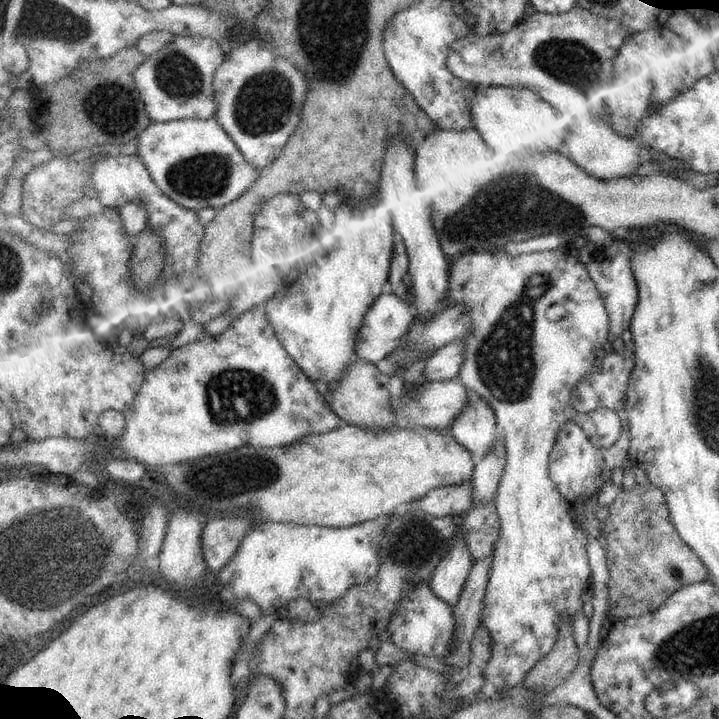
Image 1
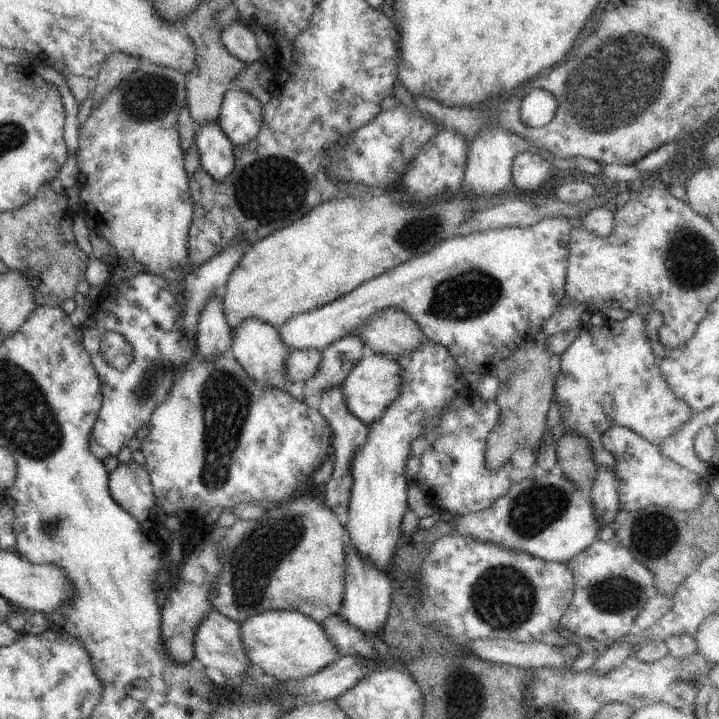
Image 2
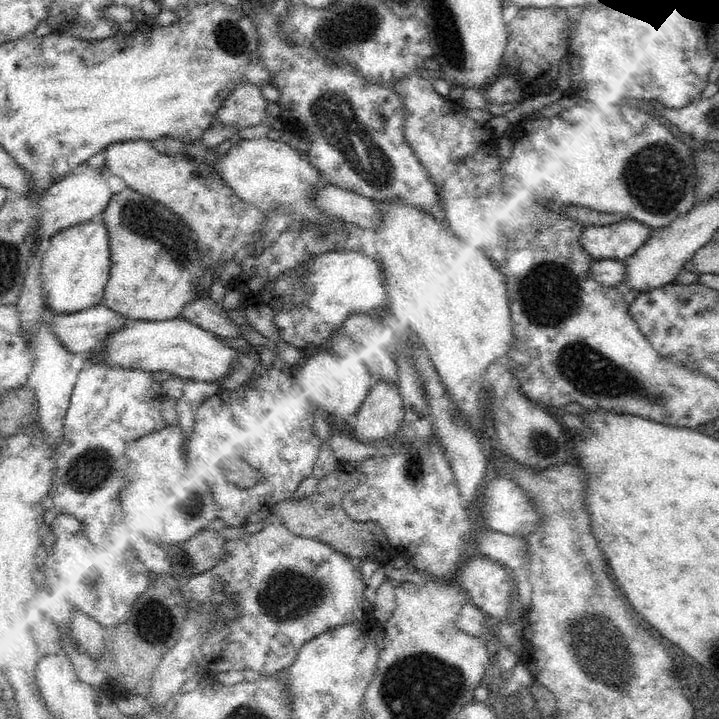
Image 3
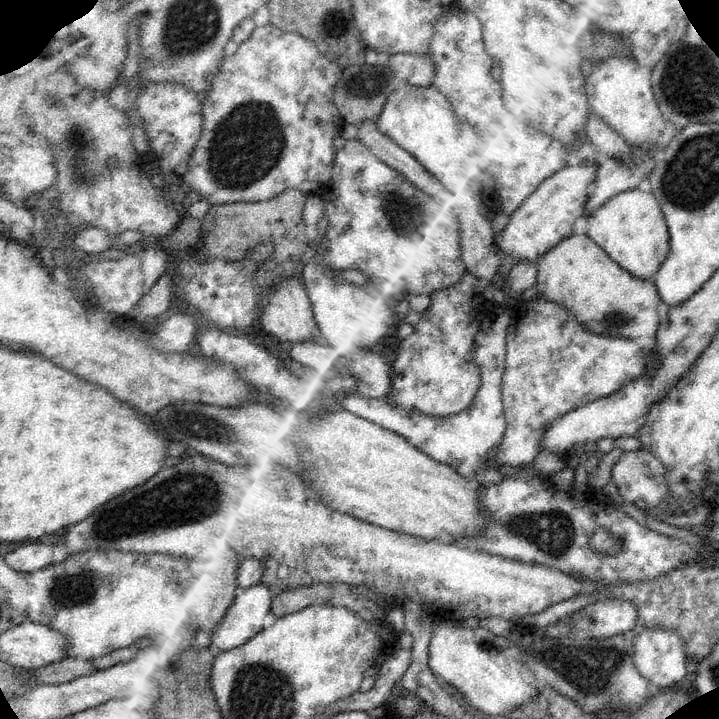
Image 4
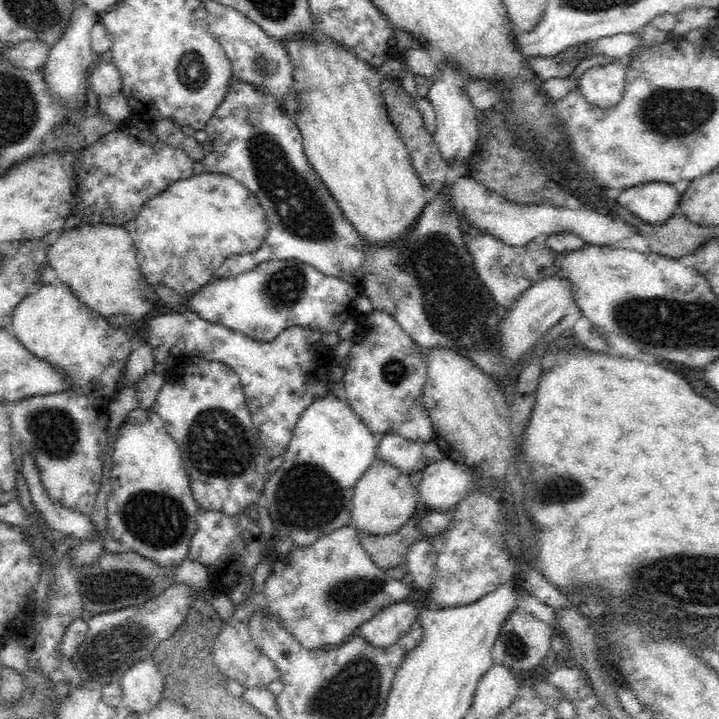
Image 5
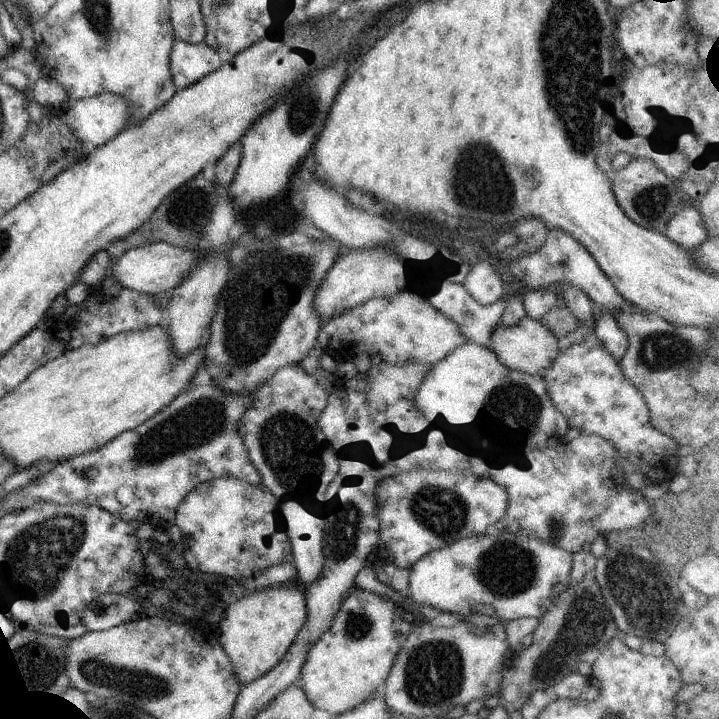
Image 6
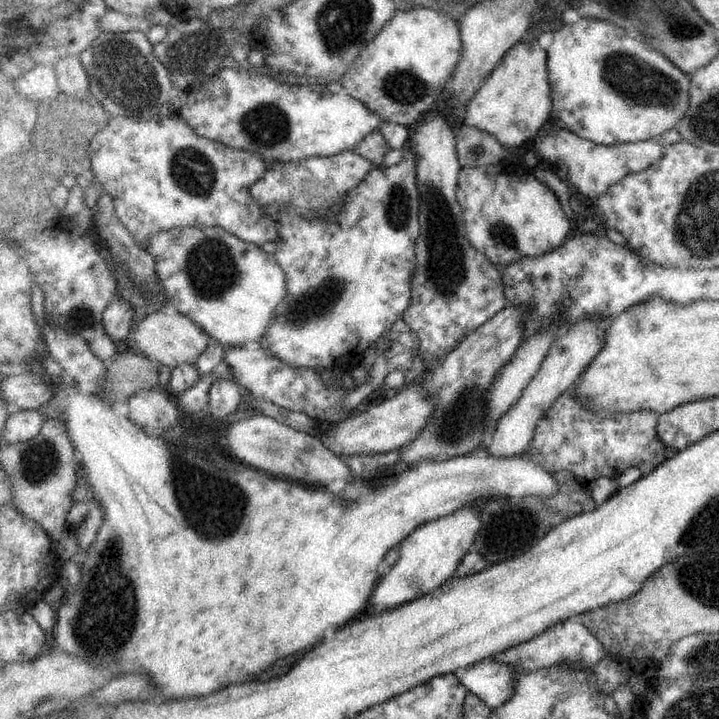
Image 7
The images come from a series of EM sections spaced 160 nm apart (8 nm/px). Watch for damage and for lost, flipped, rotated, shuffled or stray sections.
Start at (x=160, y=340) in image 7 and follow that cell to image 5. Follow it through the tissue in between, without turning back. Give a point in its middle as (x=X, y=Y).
(x=382, y=500)

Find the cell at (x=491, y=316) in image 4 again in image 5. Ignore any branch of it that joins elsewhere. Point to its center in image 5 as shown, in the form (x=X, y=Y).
(x=250, y=137)

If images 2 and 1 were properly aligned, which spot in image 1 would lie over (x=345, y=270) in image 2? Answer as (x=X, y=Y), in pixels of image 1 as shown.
(x=356, y=447)

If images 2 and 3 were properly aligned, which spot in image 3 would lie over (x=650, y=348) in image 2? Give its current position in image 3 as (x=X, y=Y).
(x=334, y=644)

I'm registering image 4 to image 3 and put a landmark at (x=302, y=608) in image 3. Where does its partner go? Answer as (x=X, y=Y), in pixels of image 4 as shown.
(x=234, y=134)

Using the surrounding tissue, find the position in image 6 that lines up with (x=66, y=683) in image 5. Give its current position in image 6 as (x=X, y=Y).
(x=687, y=649)

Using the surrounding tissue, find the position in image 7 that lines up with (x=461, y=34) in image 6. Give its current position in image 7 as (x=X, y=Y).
(x=203, y=663)

